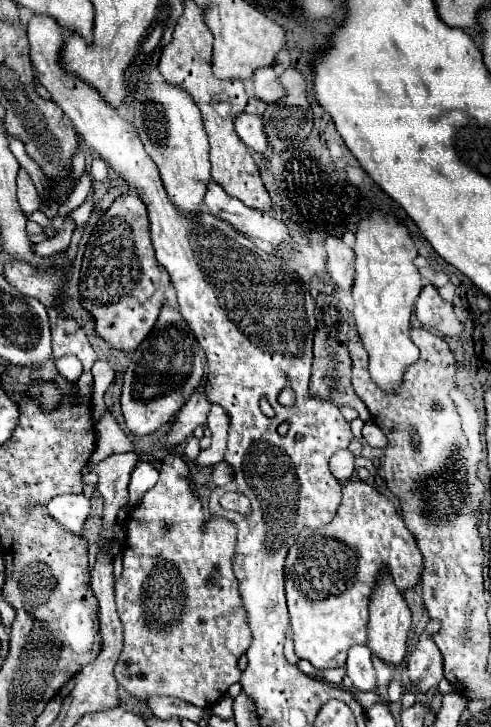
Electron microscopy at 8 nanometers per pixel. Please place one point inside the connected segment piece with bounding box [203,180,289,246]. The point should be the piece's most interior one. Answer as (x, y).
(261, 225)

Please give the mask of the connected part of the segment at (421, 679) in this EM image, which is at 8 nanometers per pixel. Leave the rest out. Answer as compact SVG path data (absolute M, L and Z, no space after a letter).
M431 620L407 660L411 684L417 688L417 692L429 692L443 678L443 658L435 642L431 642L433 632L439 632L439 628L439 620Z

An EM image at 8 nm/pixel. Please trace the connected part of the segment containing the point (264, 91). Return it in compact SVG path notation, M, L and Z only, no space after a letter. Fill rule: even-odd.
M259 68L251 82L255 86L257 98L267 104L275 104L287 94L287 92L283 92L283 88L279 84L279 76L273 72L273 68Z

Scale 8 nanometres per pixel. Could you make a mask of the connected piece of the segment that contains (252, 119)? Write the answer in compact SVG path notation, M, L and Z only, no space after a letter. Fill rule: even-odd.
M239 114L235 118L235 130L239 134L239 138L255 152L265 154L269 150L269 140L267 134L263 130L263 120L259 116L251 116L251 114Z

